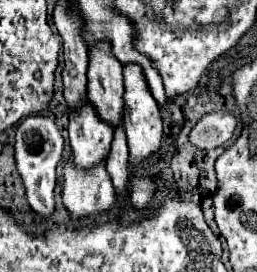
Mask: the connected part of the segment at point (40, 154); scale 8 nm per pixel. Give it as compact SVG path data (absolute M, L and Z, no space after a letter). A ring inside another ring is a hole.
M30 115L26 117L16 131L16 165L26 185L26 197L34 213L48 219L54 209L54 187L56 187L56 165L62 159L64 139L54 125L52 119L44 119L42 115Z

